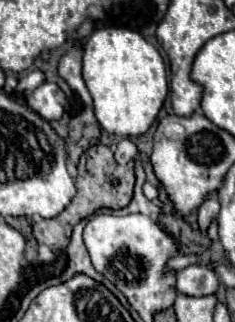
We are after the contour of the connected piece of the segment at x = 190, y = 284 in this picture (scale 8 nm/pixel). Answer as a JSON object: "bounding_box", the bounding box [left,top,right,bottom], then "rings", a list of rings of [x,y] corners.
{"bounding_box":[176,265,218,297],"rings":[[[190,265],[182,271],[178,271],[178,281],[176,287],[180,293],[184,295],[192,295],[192,297],[204,297],[204,295],[212,295],[218,291],[218,277],[210,267],[204,265]]]}

